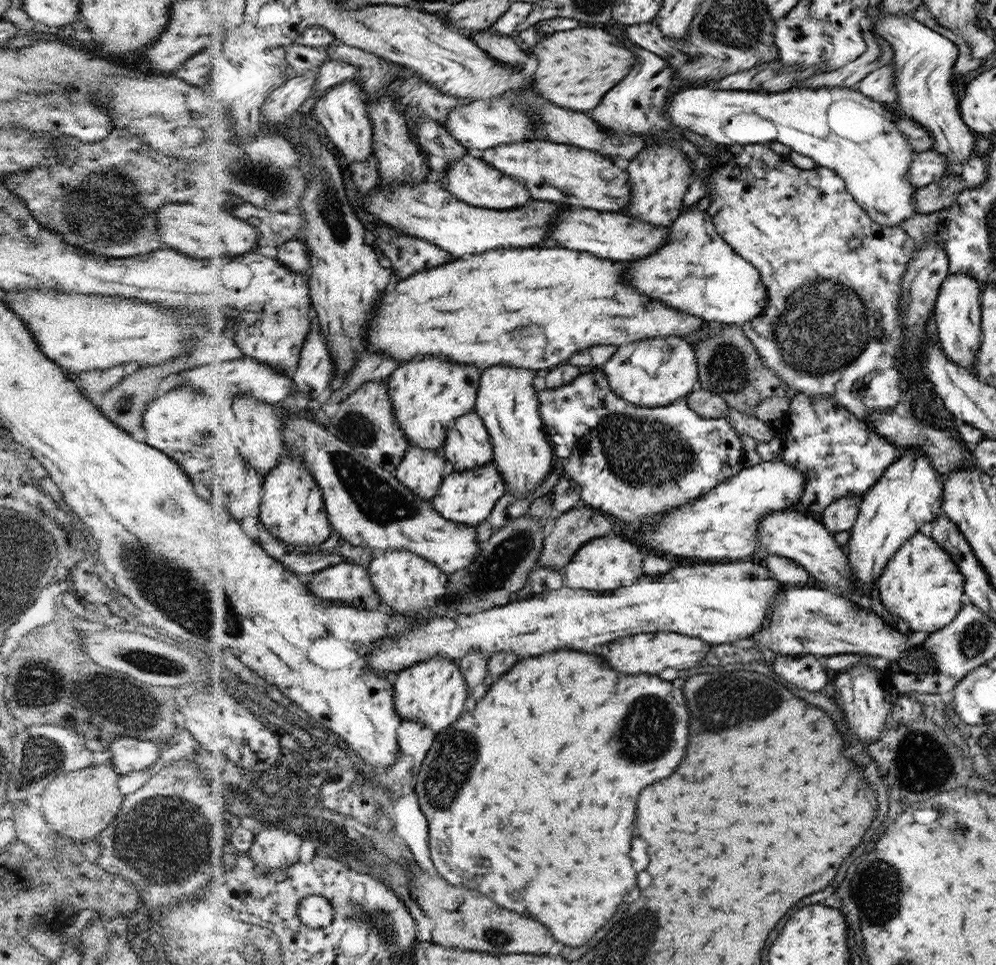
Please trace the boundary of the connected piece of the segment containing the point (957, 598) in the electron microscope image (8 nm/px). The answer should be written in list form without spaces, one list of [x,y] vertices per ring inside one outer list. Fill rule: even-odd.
[[[915,533],[903,543],[903,546],[900,546],[899,550],[896,550],[895,556],[887,563],[884,573],[877,580],[875,592],[875,603],[880,609],[890,610],[900,620],[908,622],[911,633],[926,632],[930,635],[951,624],[956,616],[959,616],[960,609],[963,608],[964,574],[960,572],[952,556],[943,547],[940,547],[934,538]]]

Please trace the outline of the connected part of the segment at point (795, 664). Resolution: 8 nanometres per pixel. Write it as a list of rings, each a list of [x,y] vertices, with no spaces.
[[[776,656],[773,660],[772,672],[782,676],[780,682],[792,682],[804,690],[820,692],[828,684],[826,668],[820,664],[818,657],[806,656]]]

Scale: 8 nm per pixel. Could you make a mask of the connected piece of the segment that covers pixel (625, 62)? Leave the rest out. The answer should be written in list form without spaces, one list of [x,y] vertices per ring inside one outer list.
[[[576,27],[574,30],[554,32],[542,38],[532,48],[538,60],[538,70],[534,76],[536,94],[556,102],[556,106],[568,106],[568,110],[592,110],[598,106],[602,96],[616,86],[634,64],[634,54],[622,48],[610,34],[594,27]]]

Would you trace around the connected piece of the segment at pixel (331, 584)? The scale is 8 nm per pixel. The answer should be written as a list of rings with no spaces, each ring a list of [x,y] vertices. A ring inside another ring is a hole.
[[[344,562],[323,571],[318,571],[314,579],[309,581],[310,590],[314,596],[326,600],[326,602],[338,602],[344,606],[354,606],[356,608],[366,608],[366,610],[378,610],[381,608],[382,596],[376,592],[376,586],[370,576],[371,566],[362,564],[352,564]]]

